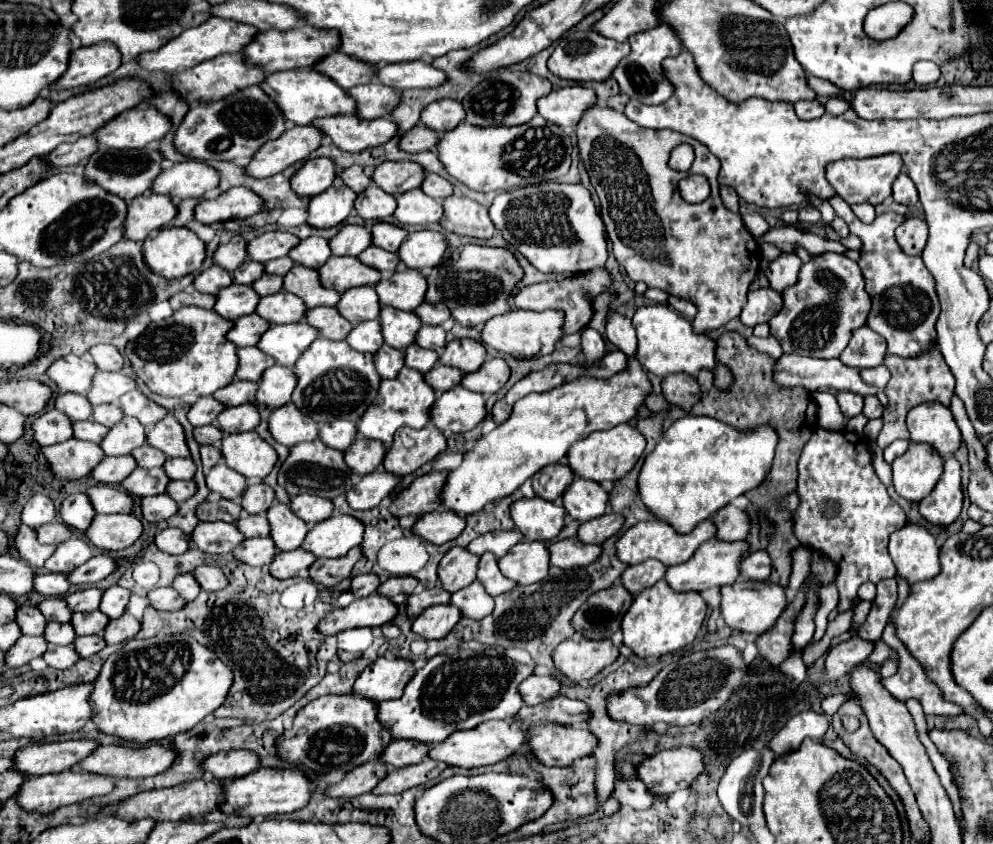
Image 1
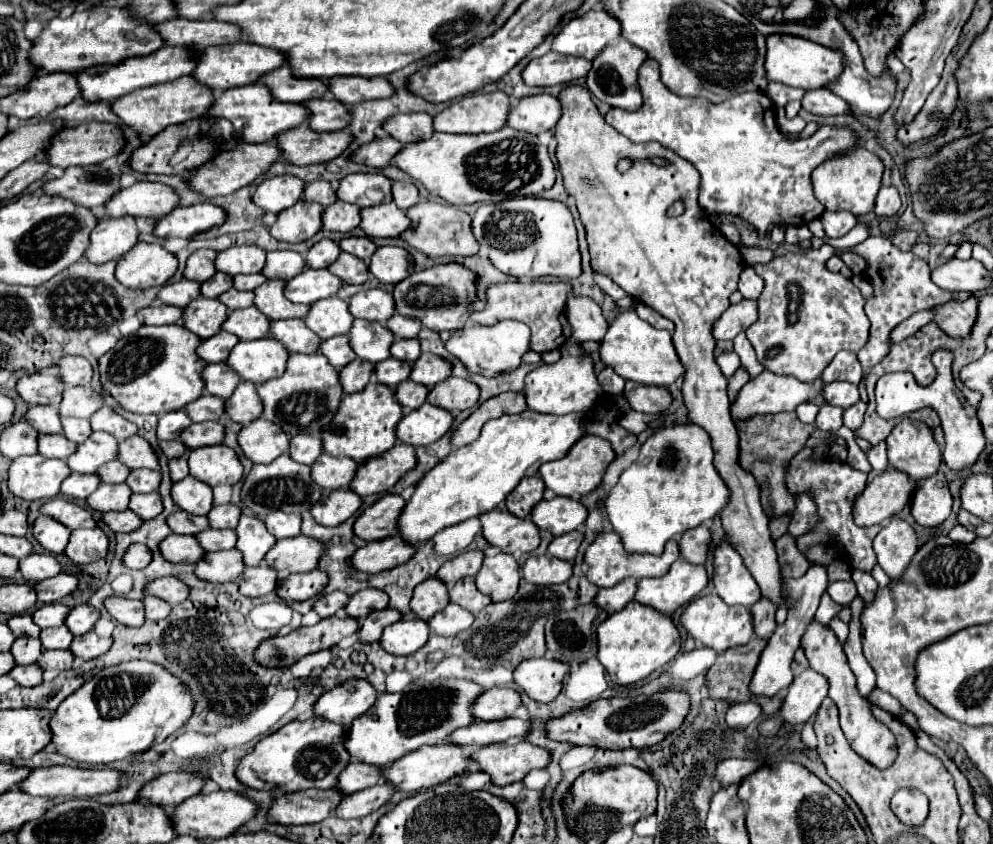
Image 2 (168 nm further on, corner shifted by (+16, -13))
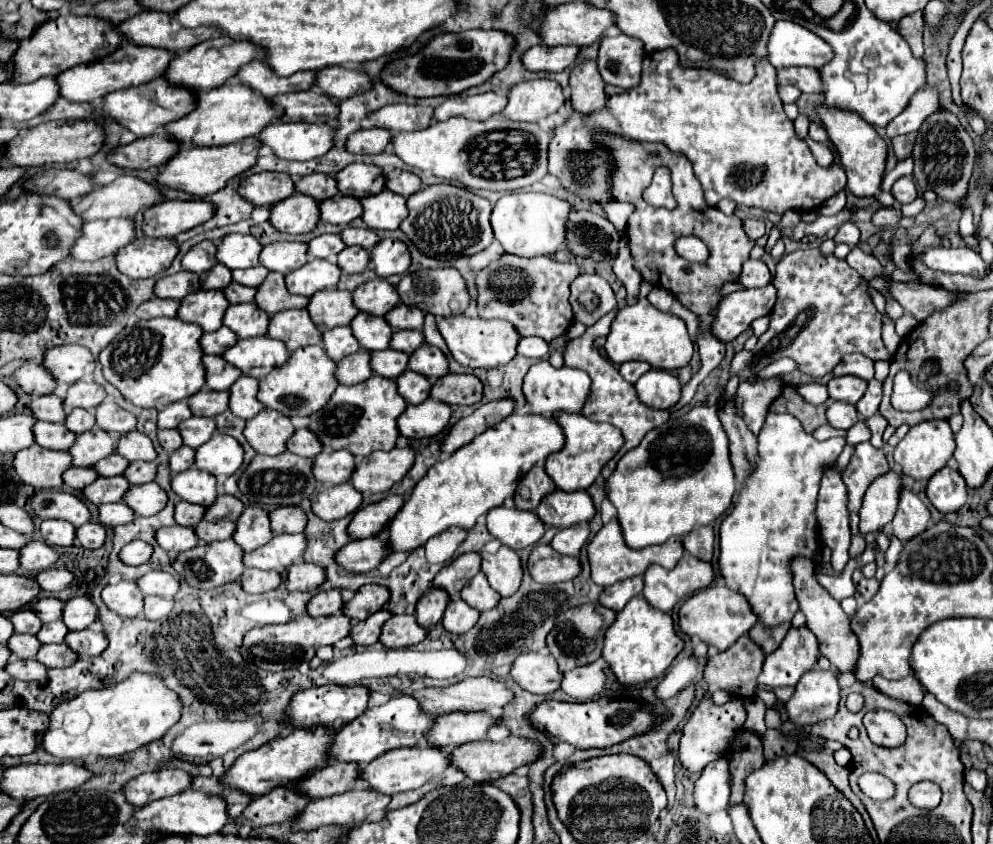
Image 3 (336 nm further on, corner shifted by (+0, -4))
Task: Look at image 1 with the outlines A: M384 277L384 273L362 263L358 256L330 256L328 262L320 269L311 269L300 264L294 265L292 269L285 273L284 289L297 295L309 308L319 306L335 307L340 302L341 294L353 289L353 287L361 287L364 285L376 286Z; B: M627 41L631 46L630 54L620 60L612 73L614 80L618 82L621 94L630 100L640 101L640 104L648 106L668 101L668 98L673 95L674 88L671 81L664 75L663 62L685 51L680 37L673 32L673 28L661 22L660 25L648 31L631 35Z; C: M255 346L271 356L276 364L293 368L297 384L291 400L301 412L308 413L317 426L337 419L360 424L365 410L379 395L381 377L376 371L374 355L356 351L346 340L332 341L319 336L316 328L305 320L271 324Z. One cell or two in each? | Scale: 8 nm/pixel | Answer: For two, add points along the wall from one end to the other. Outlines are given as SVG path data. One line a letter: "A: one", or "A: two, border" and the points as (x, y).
A: two, border (318, 270), (320, 283), (325, 288), (336, 290), (340, 294)
B: one
C: two, border (319, 336), (305, 349), (295, 361), (293, 367)

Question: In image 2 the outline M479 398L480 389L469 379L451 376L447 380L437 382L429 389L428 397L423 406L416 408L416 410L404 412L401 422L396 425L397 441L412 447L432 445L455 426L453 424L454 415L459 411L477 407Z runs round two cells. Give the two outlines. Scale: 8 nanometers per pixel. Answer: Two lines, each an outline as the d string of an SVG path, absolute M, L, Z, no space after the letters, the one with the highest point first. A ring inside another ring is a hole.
M451 376L429 389L426 402L454 416L459 411L477 407L479 398L480 389L477 384L469 379Z
M425 402L423 406L404 412L401 422L396 425L397 441L412 447L432 445L446 432L450 432L454 416L443 408Z

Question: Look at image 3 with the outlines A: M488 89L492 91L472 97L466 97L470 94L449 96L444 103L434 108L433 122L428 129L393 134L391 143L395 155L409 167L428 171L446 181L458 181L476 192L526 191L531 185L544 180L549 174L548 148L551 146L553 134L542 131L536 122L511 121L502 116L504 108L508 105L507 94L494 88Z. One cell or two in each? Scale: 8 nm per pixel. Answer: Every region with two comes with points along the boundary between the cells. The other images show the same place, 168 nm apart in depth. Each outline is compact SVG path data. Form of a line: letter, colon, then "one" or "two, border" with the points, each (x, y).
A: two, border (501, 114), (496, 113), (479, 121), (460, 115), (450, 116), (445, 120), (433, 120)

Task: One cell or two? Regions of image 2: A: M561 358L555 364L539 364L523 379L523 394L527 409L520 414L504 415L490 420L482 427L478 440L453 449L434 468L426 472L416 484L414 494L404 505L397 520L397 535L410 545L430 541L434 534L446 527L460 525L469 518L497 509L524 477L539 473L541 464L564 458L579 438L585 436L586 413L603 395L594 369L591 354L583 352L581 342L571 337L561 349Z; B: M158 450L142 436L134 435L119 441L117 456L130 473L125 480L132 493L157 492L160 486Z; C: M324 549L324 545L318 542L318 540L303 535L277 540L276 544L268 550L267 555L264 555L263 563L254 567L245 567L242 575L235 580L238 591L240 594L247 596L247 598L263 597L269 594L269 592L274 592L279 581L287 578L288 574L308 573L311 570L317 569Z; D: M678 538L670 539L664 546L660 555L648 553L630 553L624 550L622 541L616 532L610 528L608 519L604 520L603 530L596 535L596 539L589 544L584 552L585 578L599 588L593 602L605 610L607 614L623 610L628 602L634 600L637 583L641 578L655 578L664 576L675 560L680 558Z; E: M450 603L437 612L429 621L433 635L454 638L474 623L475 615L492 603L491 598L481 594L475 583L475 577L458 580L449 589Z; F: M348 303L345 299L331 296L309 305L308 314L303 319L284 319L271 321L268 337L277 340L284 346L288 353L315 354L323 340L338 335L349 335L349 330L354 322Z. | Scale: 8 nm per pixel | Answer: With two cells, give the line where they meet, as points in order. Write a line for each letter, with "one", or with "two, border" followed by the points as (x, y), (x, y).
A: two, border (527, 409), (549, 414), (565, 414), (570, 412), (585, 414)
B: two, border (130, 469), (146, 467), (158, 471)
C: two, border (263, 563), (271, 567), (279, 580)
D: two, border (637, 580), (633, 577), (625, 577), (609, 587), (601, 587), (599, 589)
E: two, border (450, 603), (453, 602), (474, 615)
F: two, border (303, 318), (303, 321), (322, 340)

